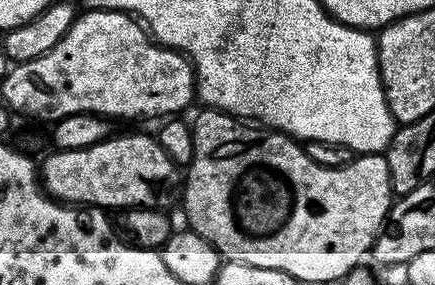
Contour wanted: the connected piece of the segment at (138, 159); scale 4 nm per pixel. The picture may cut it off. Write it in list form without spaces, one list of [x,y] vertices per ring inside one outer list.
[[[112,135],[81,150],[51,150],[41,160],[41,183],[53,200],[72,206],[94,206],[100,210],[159,208],[175,188],[177,165],[161,150],[154,135]]]

